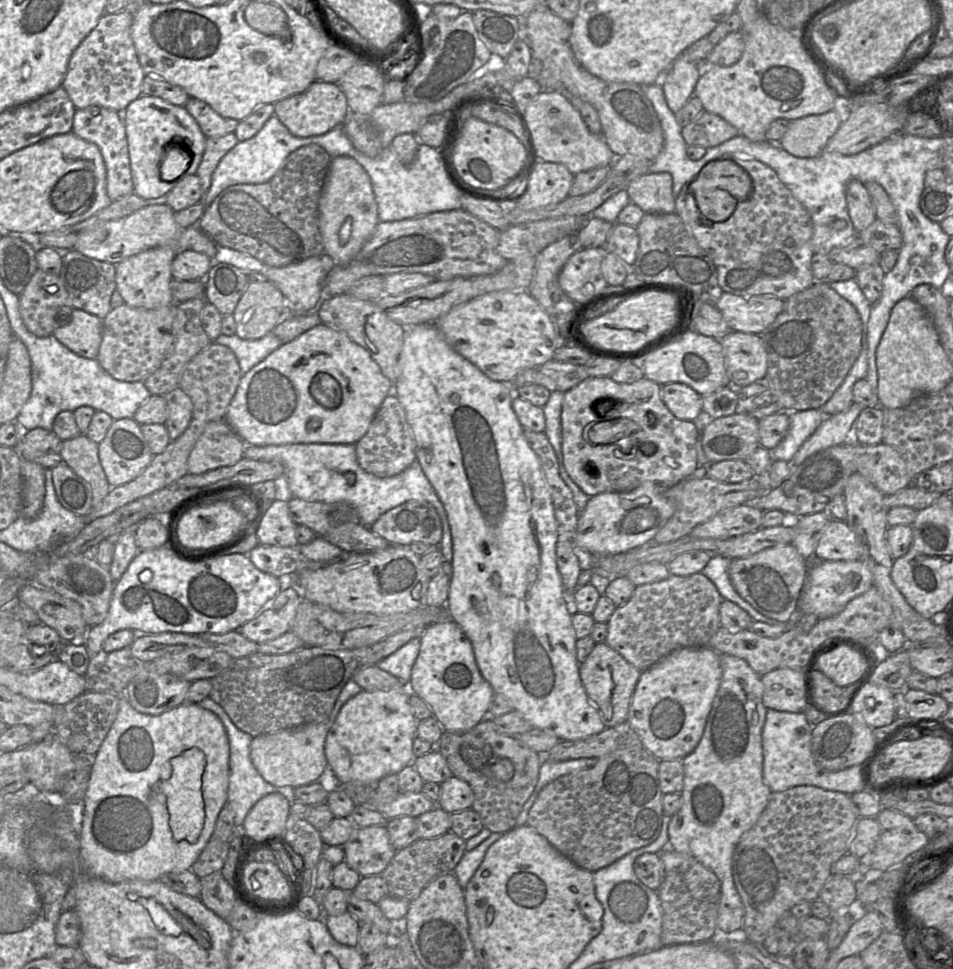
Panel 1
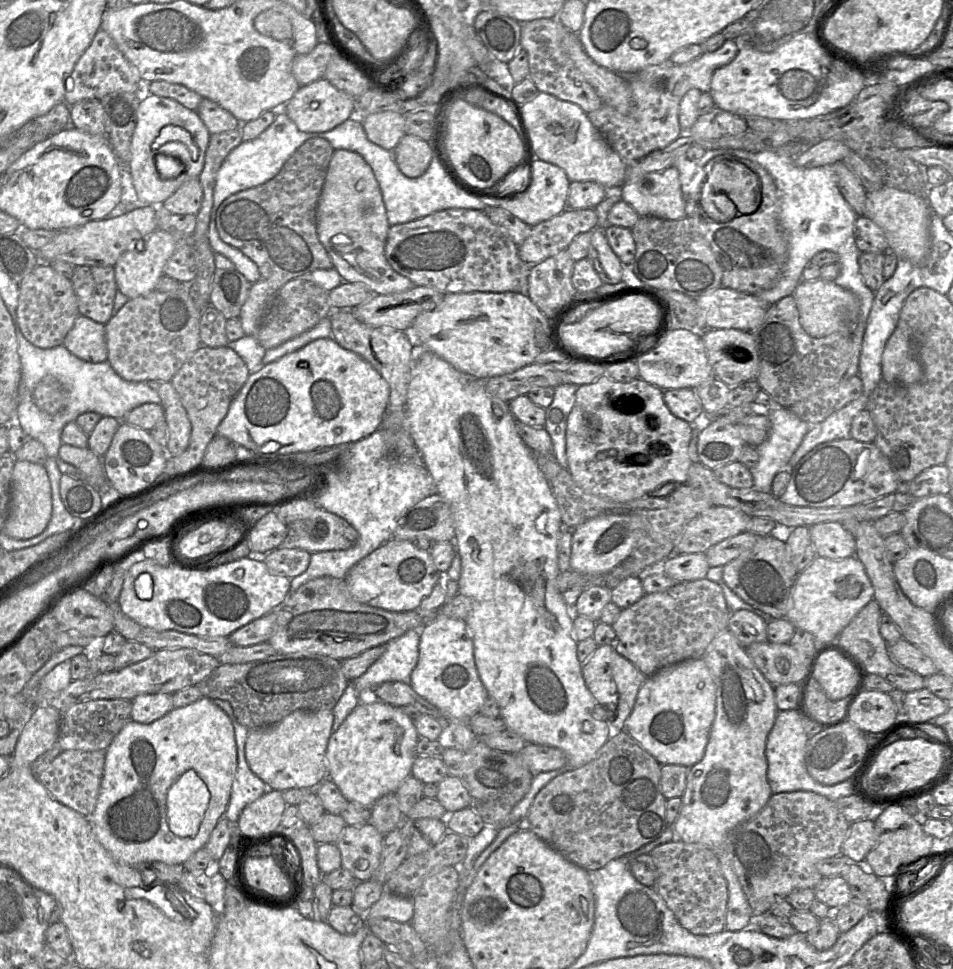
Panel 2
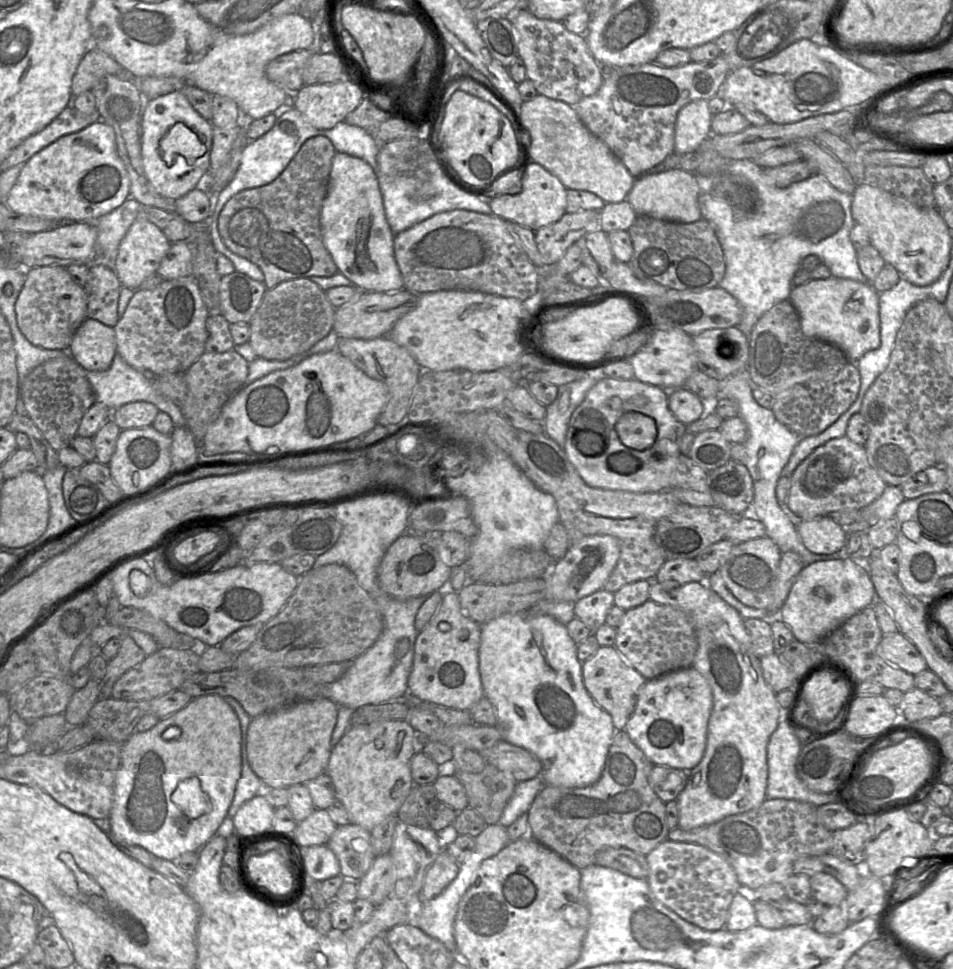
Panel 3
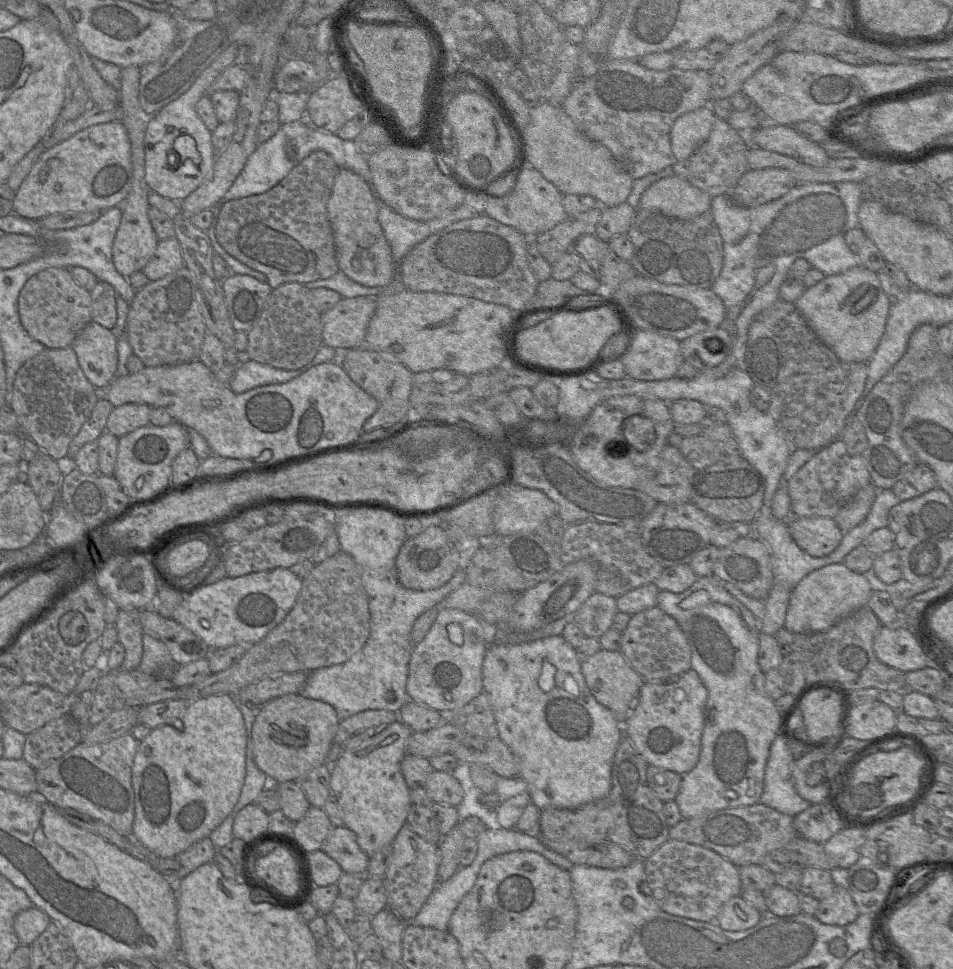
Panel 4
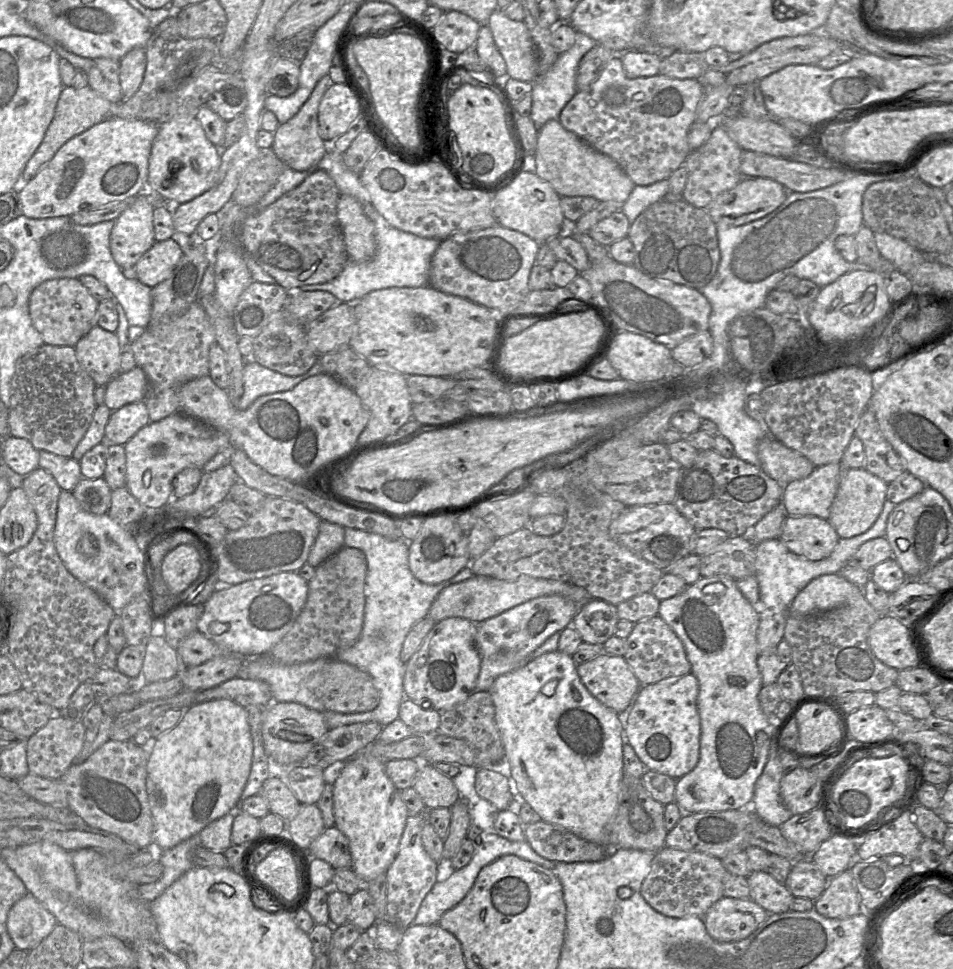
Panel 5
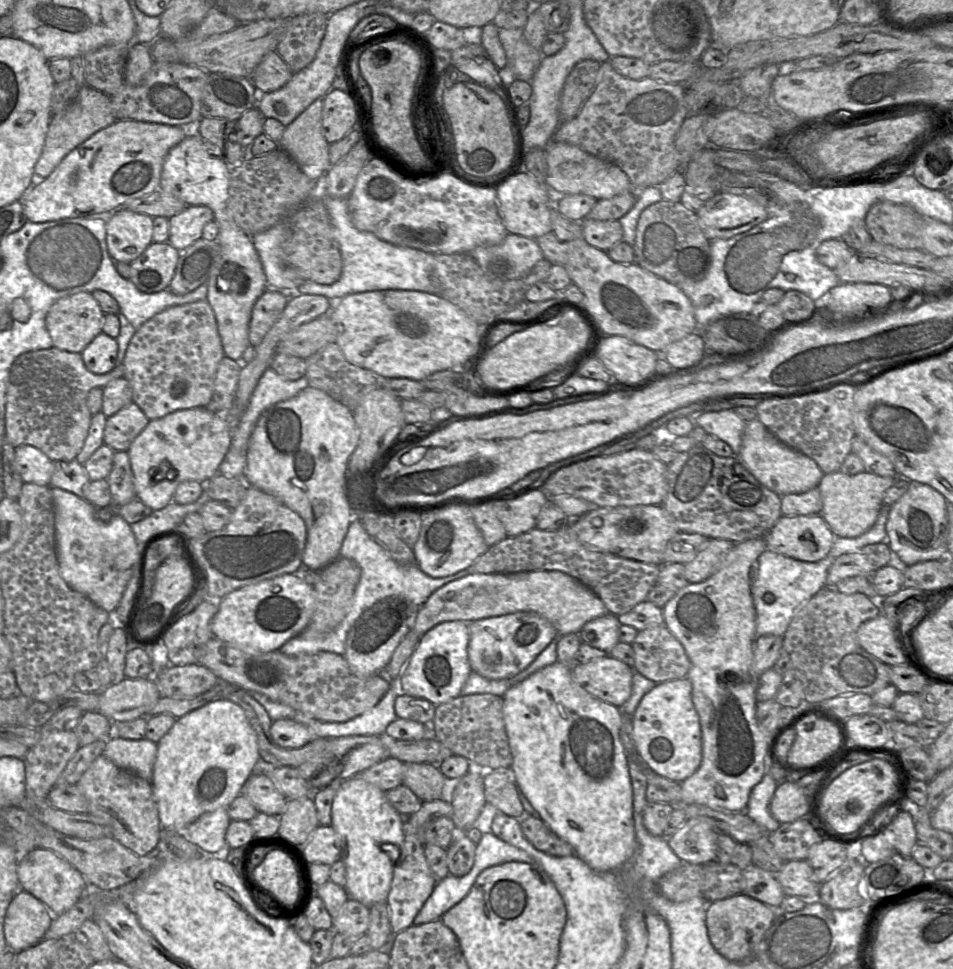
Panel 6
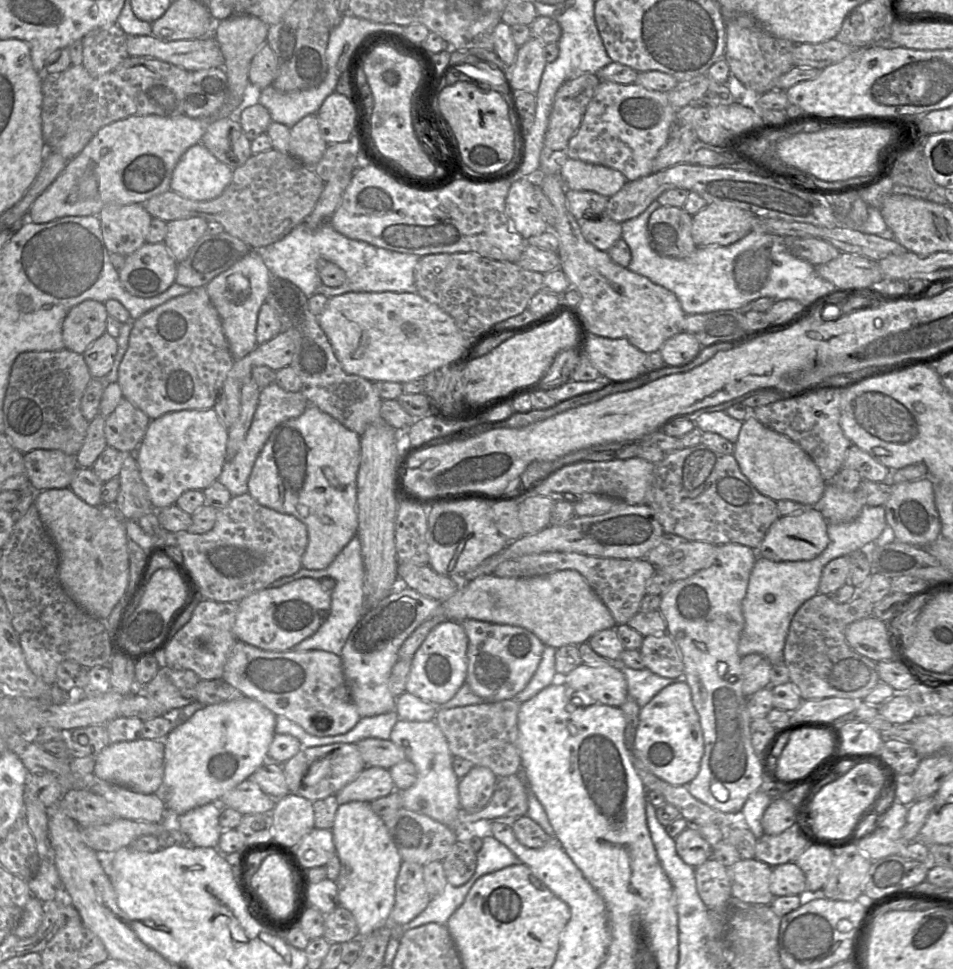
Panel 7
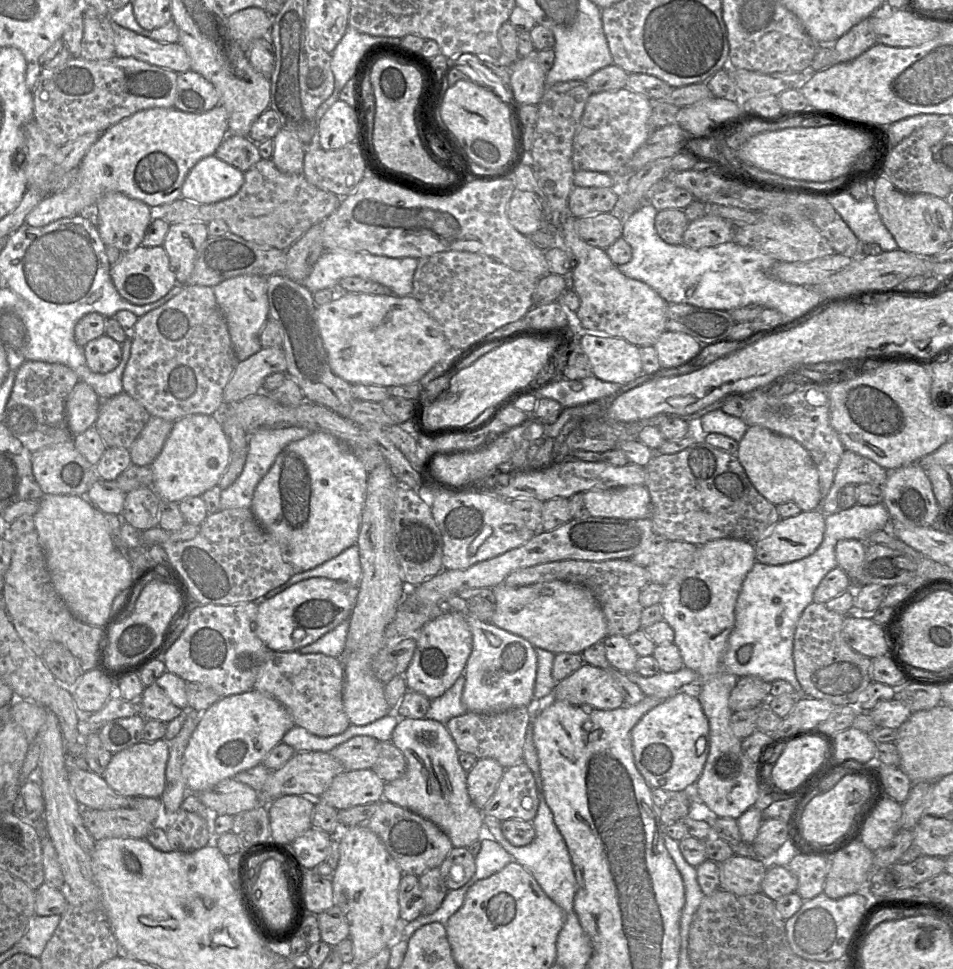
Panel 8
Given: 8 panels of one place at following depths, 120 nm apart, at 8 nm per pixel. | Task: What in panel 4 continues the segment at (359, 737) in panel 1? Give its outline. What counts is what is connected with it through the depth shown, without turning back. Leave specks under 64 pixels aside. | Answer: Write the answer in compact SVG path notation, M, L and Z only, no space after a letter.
M398 719L377 734L349 744L330 766L330 790L342 812L344 826L356 834L360 848L369 859L382 847L392 845L406 823L412 805L411 789L405 782L400 765L412 733Z

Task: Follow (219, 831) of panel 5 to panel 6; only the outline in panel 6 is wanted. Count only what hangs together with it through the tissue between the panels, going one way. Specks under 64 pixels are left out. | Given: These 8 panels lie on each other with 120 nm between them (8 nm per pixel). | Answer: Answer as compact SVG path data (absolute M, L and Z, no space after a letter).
M220 807L201 815L182 831L176 832L204 851L215 853L226 844L225 834L230 821L227 808Z

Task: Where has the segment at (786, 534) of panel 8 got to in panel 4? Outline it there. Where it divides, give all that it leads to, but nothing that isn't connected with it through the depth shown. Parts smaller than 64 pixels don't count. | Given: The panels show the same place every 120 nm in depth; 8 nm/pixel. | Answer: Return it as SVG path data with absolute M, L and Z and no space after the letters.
M790 517L788 529L798 546L813 557L832 553L844 536L836 521L826 517Z

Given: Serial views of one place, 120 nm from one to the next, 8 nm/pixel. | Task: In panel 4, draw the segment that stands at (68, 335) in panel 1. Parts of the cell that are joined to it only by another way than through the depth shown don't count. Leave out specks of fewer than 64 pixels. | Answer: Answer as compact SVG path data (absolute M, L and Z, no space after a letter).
M90 321L71 346L85 377L97 389L107 389L116 377L117 341L113 331Z

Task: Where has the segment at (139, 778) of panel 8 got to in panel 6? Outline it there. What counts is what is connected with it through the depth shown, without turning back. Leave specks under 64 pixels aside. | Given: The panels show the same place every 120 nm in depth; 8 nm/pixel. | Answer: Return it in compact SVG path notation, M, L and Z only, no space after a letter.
M112 737L106 742L102 754L119 768L151 782L156 753L157 743L149 739Z

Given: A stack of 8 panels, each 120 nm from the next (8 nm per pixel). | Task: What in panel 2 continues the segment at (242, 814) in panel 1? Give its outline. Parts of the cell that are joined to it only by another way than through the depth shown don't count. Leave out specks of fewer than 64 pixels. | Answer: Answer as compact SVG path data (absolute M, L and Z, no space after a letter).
M211 699L220 707L232 722L237 747L237 768L233 779L230 800L224 816L229 822L237 823L242 810L261 797L267 791L273 791L248 766L245 757L245 744L249 729L240 724L233 712L231 704L222 699Z

